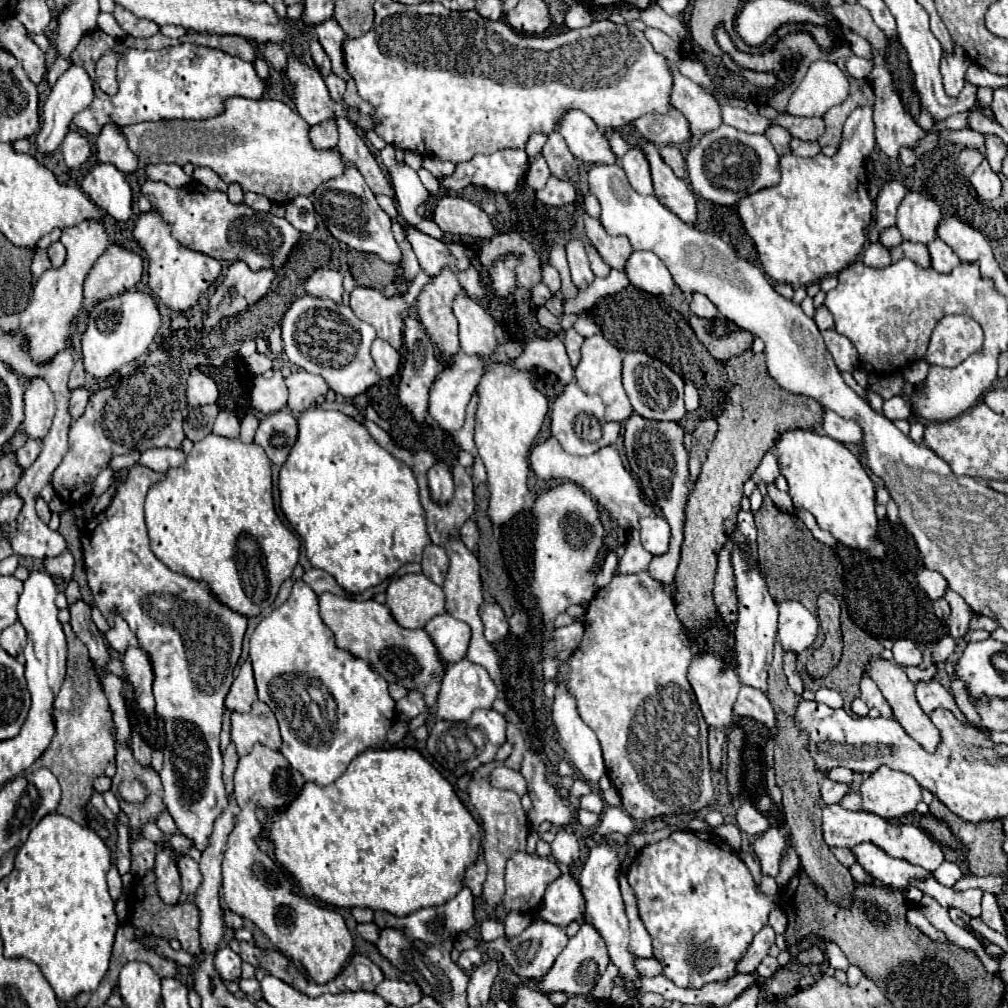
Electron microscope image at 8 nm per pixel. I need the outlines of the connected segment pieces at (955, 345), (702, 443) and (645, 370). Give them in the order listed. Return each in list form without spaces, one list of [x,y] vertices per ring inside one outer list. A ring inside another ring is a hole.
[[[944,316],[932,332],[924,360],[938,366],[958,366],[984,346],[984,332],[970,316]]]
[[[706,418],[706,420],[700,420],[696,430],[692,432],[692,450],[690,450],[690,480],[694,482],[700,474],[700,466],[704,464],[706,460],[706,454],[716,438],[716,432],[718,432],[718,422],[716,418]]]
[[[624,352],[624,390],[636,414],[648,420],[682,420],[684,408],[684,380],[672,372],[664,362],[644,352]]]

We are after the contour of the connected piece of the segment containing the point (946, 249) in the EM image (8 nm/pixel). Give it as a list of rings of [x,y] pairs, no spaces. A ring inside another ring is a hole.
[[[940,238],[932,240],[928,244],[928,250],[930,250],[930,260],[932,260],[932,268],[934,270],[948,272],[948,270],[952,270],[954,266],[960,264],[960,258],[956,258],[954,250],[946,242],[942,242]]]

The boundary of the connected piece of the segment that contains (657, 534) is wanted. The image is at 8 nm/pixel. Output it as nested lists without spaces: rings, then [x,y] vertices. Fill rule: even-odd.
[[[648,516],[640,520],[640,540],[644,550],[652,556],[660,556],[668,550],[670,526],[662,516]]]

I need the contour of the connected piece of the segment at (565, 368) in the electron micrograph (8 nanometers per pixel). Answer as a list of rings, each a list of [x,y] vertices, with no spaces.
[[[534,336],[528,344],[524,344],[524,350],[516,360],[518,360],[516,368],[520,370],[540,366],[556,374],[562,384],[574,380],[574,370],[566,356],[566,348],[558,336],[550,336],[550,338]]]

